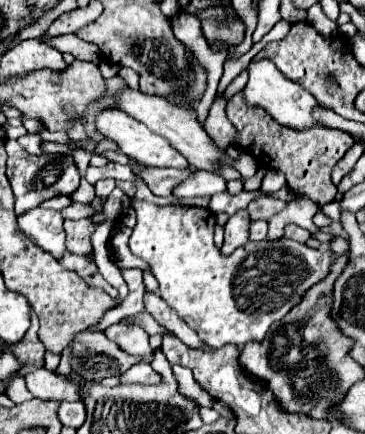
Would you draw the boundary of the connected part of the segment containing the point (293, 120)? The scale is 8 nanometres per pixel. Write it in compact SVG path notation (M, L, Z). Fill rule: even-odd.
M260 59L260 61L250 61L248 65L248 83L242 89L242 97L244 103L248 107L256 105L266 109L278 123L288 125L288 127L296 127L296 129L304 129L304 127L312 127L318 125L318 121L312 121L312 109L316 107L316 99L302 89L302 85L288 81L270 59Z

